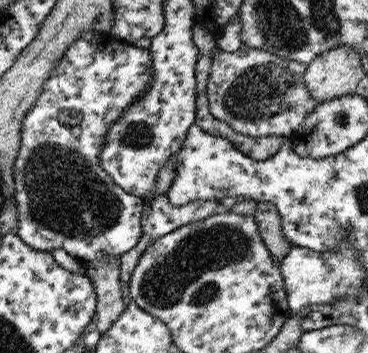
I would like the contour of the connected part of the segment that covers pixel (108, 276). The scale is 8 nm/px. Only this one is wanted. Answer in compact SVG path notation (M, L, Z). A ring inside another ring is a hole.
M104 256L101 261L84 263L84 267L90 278L97 279L96 327L101 335L112 327L127 306L122 299L122 289L118 281L121 262L118 256Z

